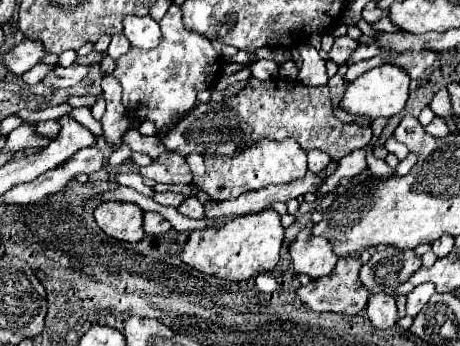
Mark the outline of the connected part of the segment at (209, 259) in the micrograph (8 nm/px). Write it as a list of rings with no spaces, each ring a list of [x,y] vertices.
[[[264,210],[258,214],[240,216],[222,228],[190,232],[184,248],[178,252],[178,258],[186,266],[202,274],[210,274],[230,282],[242,282],[262,272],[268,272],[278,264],[282,238],[284,238],[284,228],[280,224],[280,214],[274,210]]]

